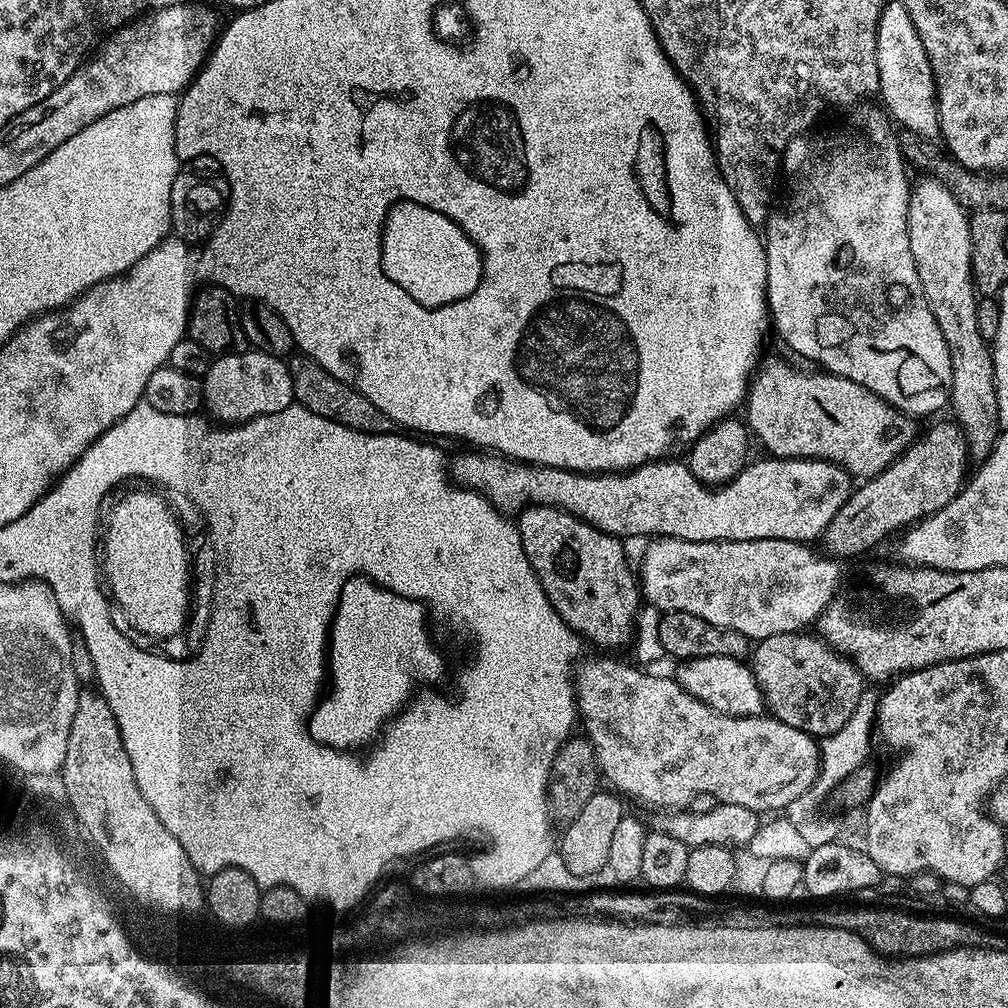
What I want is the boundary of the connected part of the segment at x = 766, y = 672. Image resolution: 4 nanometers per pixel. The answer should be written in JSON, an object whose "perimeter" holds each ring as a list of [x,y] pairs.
{"perimeter":[[[801,630],[770,634],[770,638],[759,641],[751,649],[750,667],[764,695],[767,711],[775,719],[781,720],[786,726],[794,726],[794,730],[802,730],[807,736],[823,738],[846,725],[850,714],[854,713],[854,708],[858,705],[859,696],[866,690],[866,680],[847,656],[836,652],[819,635],[807,636],[806,633],[807,631]]]}

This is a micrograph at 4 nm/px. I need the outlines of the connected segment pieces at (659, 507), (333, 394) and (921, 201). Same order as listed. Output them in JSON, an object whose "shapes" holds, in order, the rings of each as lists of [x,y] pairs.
{"shapes":[[[[468,450],[472,452],[464,452],[456,461],[451,461],[450,476],[455,483],[462,488],[472,488],[475,492],[481,492],[499,512],[505,514],[516,514],[521,510],[533,504],[545,504],[548,508],[560,508],[563,512],[569,512],[572,516],[577,516],[579,520],[586,521],[590,526],[594,526],[598,530],[602,530],[611,536],[627,538],[627,536],[644,536],[643,538],[659,538],[669,536],[670,538],[678,538],[686,542],[718,542],[719,540],[733,540],[734,542],[750,542],[751,540],[793,540],[799,544],[805,542],[814,542],[823,537],[826,526],[830,526],[830,522],[834,518],[834,514],[838,514],[838,510],[842,510],[842,506],[848,500],[848,495],[854,491],[853,477],[845,468],[839,464],[834,464],[830,460],[782,460],[779,458],[763,458],[764,460],[754,459],[746,463],[744,468],[736,477],[727,484],[719,487],[708,487],[694,476],[688,468],[687,463],[681,462],[676,458],[665,458],[663,460],[649,460],[646,464],[639,464],[637,468],[633,468],[626,472],[571,472],[565,468],[541,468],[534,464],[526,464],[518,460],[510,460],[507,456],[501,454],[493,454],[488,450]]],[[[296,354],[287,361],[288,372],[292,376],[292,395],[295,403],[300,404],[306,410],[318,414],[322,418],[330,418],[350,430],[358,430],[375,436],[386,436],[393,431],[392,420],[370,398],[366,398],[356,388],[344,384],[334,374],[322,370],[322,366],[315,364],[303,354]]],[[[929,174],[921,177],[917,184],[915,181],[911,185],[908,194],[910,254],[914,254],[914,266],[918,270],[922,294],[950,350],[951,415],[964,431],[964,441],[968,443],[969,453],[973,457],[983,458],[992,451],[992,445],[996,442],[998,421],[992,349],[989,341],[978,334],[978,293],[972,283],[972,243],[968,225],[970,216],[941,180],[936,180]]]]}

